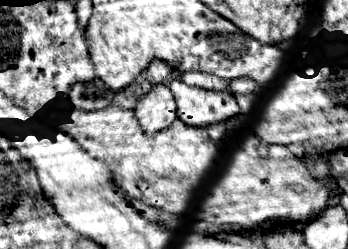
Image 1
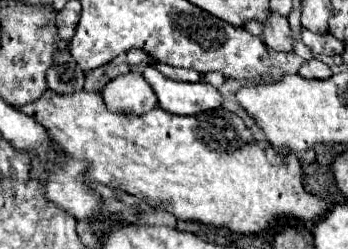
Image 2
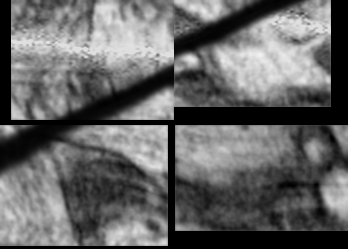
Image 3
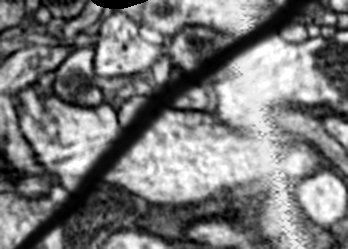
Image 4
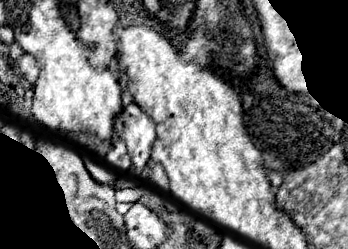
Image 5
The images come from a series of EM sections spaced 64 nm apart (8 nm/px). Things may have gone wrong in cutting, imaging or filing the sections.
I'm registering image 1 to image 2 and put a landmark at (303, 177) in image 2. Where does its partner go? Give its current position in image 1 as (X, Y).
(291, 168)

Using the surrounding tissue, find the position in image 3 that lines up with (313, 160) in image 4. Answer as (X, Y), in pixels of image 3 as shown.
(327, 149)

